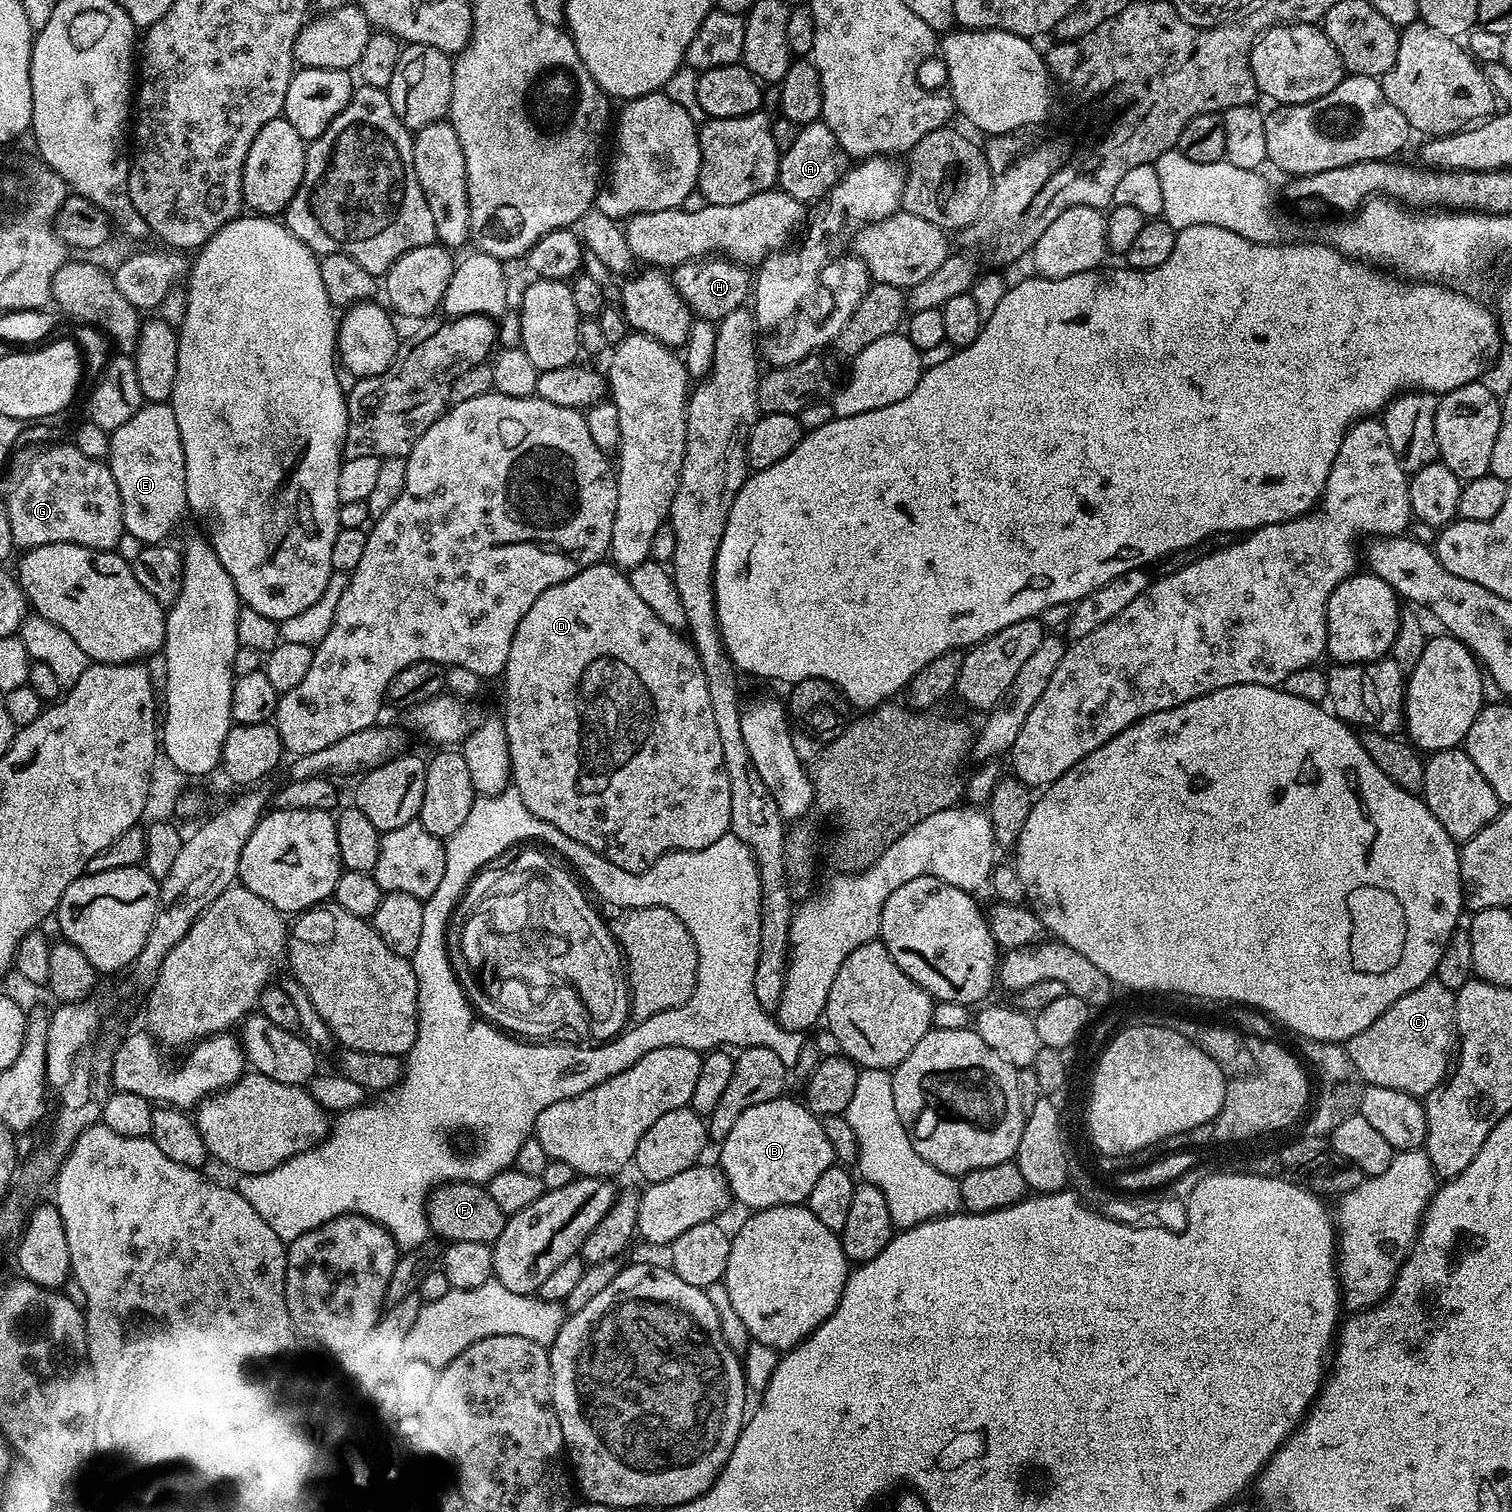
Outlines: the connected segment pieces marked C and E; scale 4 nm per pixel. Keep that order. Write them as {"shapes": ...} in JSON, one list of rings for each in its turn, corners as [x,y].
{"shapes":[[[[1433,978],[1422,986],[1410,990],[1398,1002],[1394,1002],[1366,1030],[1354,1034],[1346,1042],[1349,1057],[1357,1067],[1365,1085],[1373,1084],[1390,1090],[1405,1092],[1417,1098],[1423,1098],[1437,1086],[1444,1083],[1450,1071],[1450,1052],[1448,1047],[1454,1044],[1454,1025],[1456,1022],[1456,994],[1453,989],[1442,986],[1439,979]]],[[[145,403],[128,422],[112,430],[106,463],[118,482],[125,533],[144,546],[167,541],[176,520],[186,512],[184,455],[171,403]]]]}

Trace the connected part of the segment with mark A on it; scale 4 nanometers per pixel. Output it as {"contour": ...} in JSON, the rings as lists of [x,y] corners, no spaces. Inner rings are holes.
{"contour":[[[823,122],[803,125],[794,138],[794,146],[780,153],[780,169],[776,175],[779,191],[801,202],[819,202],[827,196],[850,167],[850,157],[838,146],[838,138]]]}

